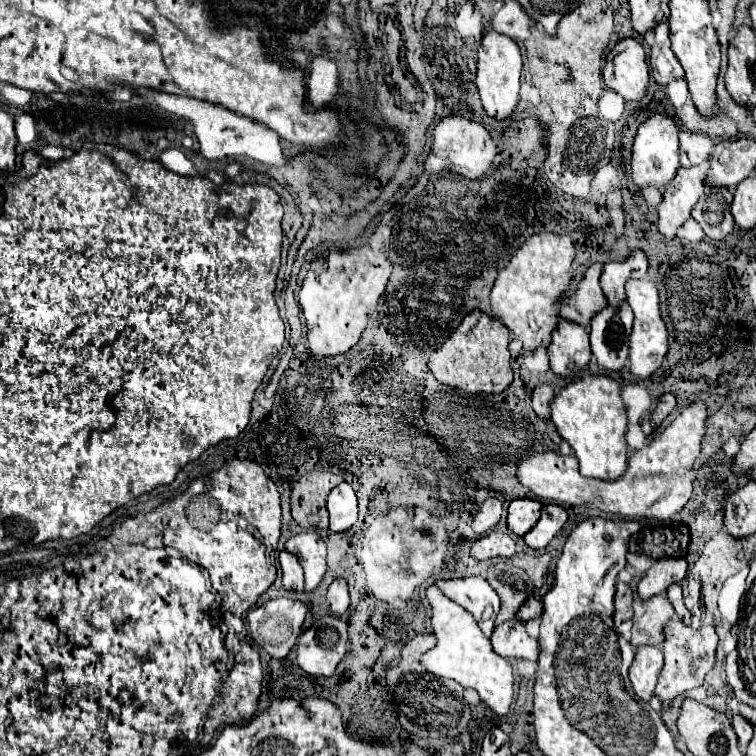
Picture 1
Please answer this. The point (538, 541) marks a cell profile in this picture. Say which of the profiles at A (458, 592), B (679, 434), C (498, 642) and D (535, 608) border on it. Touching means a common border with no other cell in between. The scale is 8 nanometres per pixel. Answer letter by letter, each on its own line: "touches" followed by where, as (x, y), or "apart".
A: apart
B: touches (557, 504)
C: apart
D: apart

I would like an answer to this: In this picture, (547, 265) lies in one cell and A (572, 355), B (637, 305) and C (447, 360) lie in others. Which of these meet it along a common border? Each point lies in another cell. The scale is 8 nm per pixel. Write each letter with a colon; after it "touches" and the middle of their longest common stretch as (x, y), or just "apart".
A: touches (553, 331)
B: apart
C: touches (503, 325)

